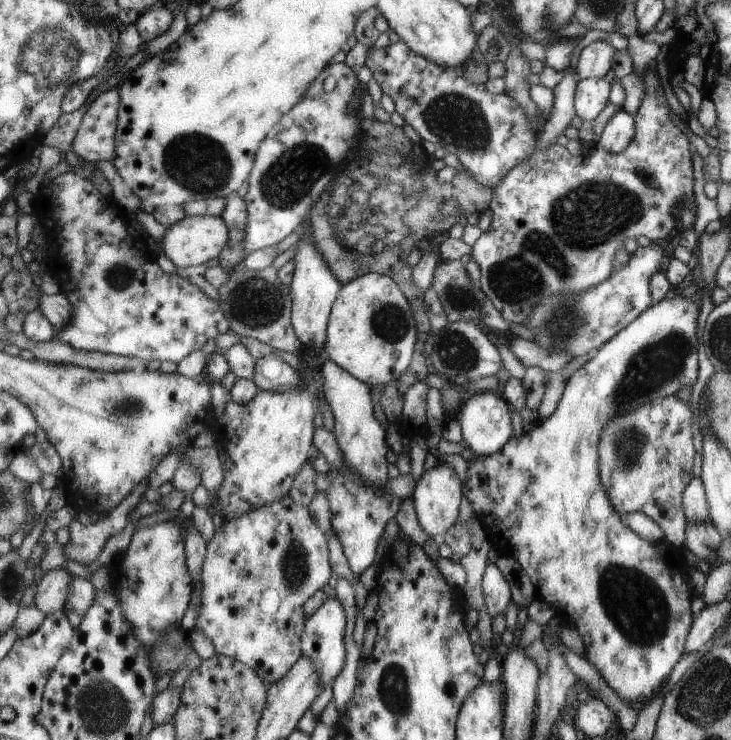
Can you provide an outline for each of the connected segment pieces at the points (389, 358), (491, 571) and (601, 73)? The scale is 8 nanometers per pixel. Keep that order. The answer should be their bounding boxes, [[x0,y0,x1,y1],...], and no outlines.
[[325,273,417,388],[483,564,513,618],[574,40,616,78]]

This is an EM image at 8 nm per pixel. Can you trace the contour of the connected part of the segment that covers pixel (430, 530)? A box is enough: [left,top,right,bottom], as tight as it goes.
[412,463,462,540]

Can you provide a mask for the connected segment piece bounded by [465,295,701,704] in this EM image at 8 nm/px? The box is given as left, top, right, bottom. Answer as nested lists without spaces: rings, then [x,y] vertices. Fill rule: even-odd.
[[[669,295],[660,302],[653,303],[649,309],[646,309],[636,321],[630,322],[625,329],[622,329],[616,337],[613,337],[608,344],[601,346],[589,361],[585,361],[581,368],[578,368],[570,379],[566,382],[562,393],[562,398],[558,402],[554,414],[539,420],[536,426],[531,430],[524,431],[524,434],[518,438],[510,438],[504,448],[490,456],[478,456],[476,460],[468,463],[466,472],[465,493],[466,498],[474,509],[477,520],[481,522],[484,528],[489,530],[504,530],[506,538],[506,550],[504,555],[509,555],[520,564],[522,570],[528,574],[532,584],[536,587],[538,598],[544,602],[549,602],[555,609],[560,620],[567,624],[577,626],[580,636],[586,650],[588,662],[606,680],[606,684],[618,692],[618,696],[626,703],[630,704],[632,700],[648,698],[654,694],[654,690],[660,688],[662,680],[670,674],[674,664],[680,660],[684,654],[684,638],[688,638],[692,626],[692,590],[690,584],[686,584],[684,578],[683,560],[684,550],[678,546],[665,542],[664,540],[648,542],[642,539],[637,533],[630,530],[626,524],[620,520],[621,515],[614,510],[612,499],[605,490],[605,485],[601,482],[601,462],[599,456],[599,447],[606,425],[614,420],[620,414],[638,410],[640,406],[648,405],[661,397],[670,395],[679,395],[681,390],[692,388],[698,379],[698,337],[697,325],[699,309],[701,306],[692,298],[686,296]]]

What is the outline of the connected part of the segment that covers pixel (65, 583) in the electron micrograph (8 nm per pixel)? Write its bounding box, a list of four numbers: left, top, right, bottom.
[34,568,73,616]

